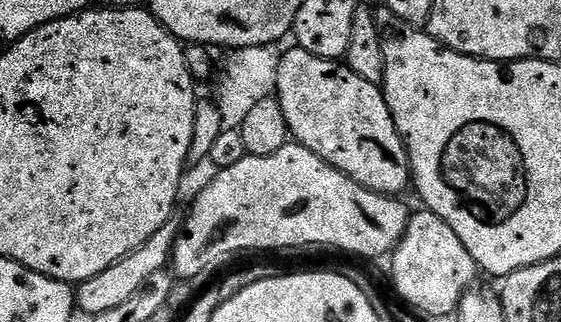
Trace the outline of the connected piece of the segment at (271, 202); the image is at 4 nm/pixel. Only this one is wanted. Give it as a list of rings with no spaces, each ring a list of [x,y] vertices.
[[[289,144],[278,148],[278,152],[274,152],[274,156],[254,156],[250,154],[246,158],[238,160],[238,164],[234,164],[231,168],[216,170],[213,175],[213,178],[205,184],[204,191],[193,200],[192,207],[188,210],[188,219],[186,217],[183,219],[180,235],[176,238],[176,243],[172,249],[170,270],[180,280],[199,279],[199,274],[219,254],[236,254],[239,250],[288,250],[291,246],[333,246],[336,250],[345,250],[348,254],[361,254],[364,258],[380,258],[383,254],[388,256],[393,253],[400,242],[400,238],[406,232],[410,217],[410,209],[408,210],[407,204],[400,202],[404,200],[387,194],[376,194],[373,190],[362,188],[362,184],[350,180],[350,176],[338,172],[338,168],[326,164],[326,160],[322,160],[317,154],[310,152],[310,148],[299,144]]]

